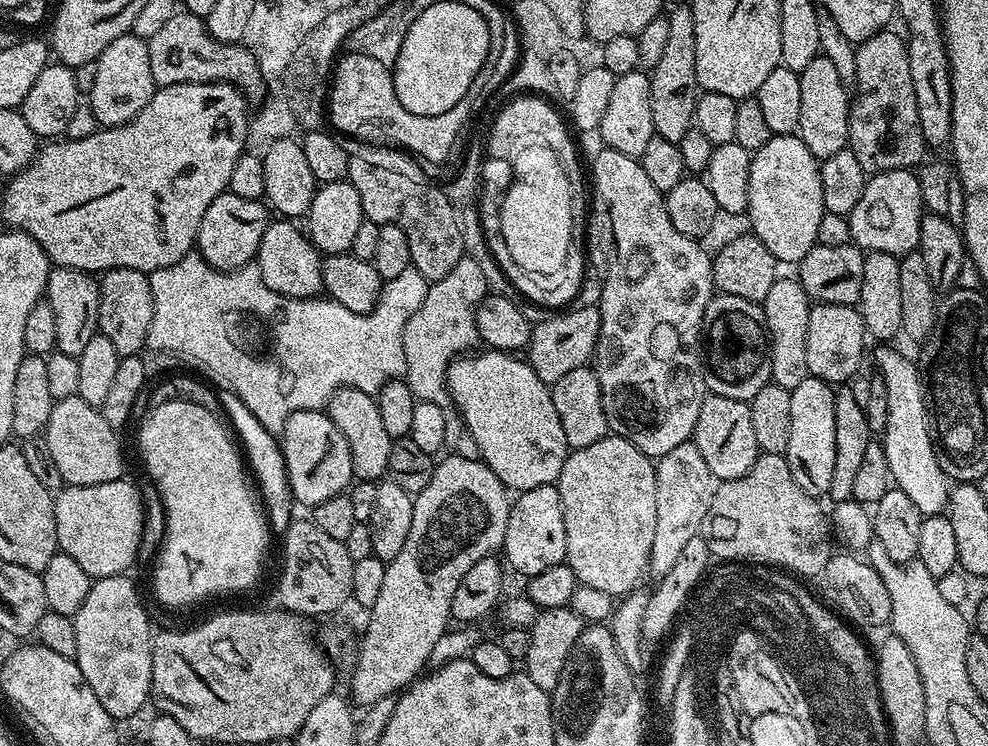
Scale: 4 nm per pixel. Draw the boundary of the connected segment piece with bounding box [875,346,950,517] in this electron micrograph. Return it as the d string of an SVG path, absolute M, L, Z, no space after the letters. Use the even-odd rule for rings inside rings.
M880 346L876 352L875 371L886 382L886 430L882 443L886 450L886 462L890 462L890 474L895 487L907 494L910 502L918 506L920 515L938 516L948 507L950 481L938 466L936 451L932 445L932 433L928 422L928 401L919 367L916 368L899 352L896 346Z

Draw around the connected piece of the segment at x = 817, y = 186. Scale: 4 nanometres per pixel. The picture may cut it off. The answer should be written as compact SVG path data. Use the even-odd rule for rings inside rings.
M773 134L766 146L752 153L750 202L746 213L746 219L752 223L751 235L758 237L781 265L796 266L816 245L818 225L824 214L822 178L816 156L806 150L799 135Z

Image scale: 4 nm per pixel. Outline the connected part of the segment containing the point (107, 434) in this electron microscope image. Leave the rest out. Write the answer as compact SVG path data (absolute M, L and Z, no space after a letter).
M80 396L62 398L53 403L50 418L43 430L50 458L58 466L58 474L65 485L98 486L98 482L114 482L125 475L124 452L120 449L117 429L106 422L100 409L90 406Z

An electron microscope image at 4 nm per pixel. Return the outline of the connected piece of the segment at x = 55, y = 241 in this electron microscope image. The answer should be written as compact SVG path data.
M206 82L205 84L171 84L165 88L157 87L156 92L138 110L138 114L130 122L119 124L113 128L101 127L90 138L78 138L70 140L67 138L57 139L39 149L36 157L30 163L21 168L19 172L11 177L8 189L4 192L4 220L9 229L29 232L42 246L42 250L49 258L49 261L57 268L77 268L83 272L103 274L111 268L129 268L139 272L151 273L159 268L174 266L183 256L193 251L198 226L202 226L202 214L223 192L228 191L230 174L234 170L234 162L245 151L244 139L247 137L247 128L250 121L249 101L239 88L232 84L223 82Z

